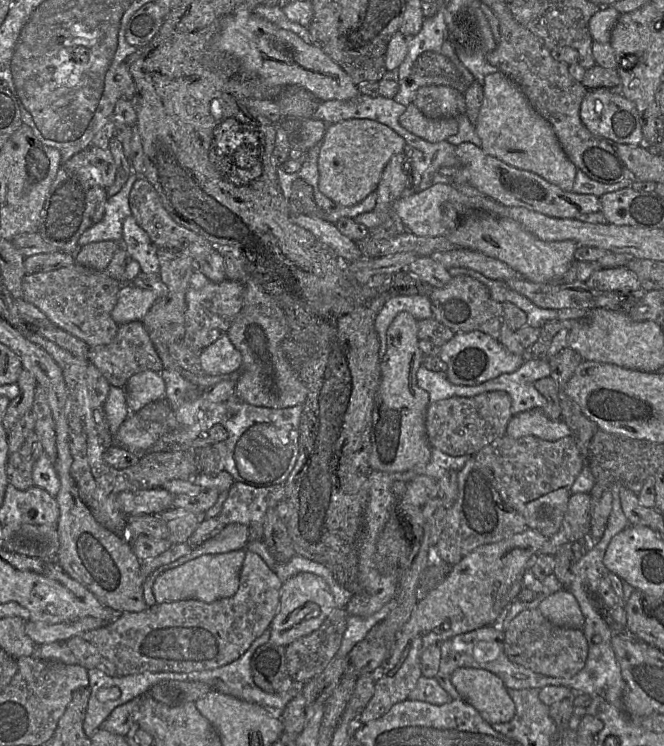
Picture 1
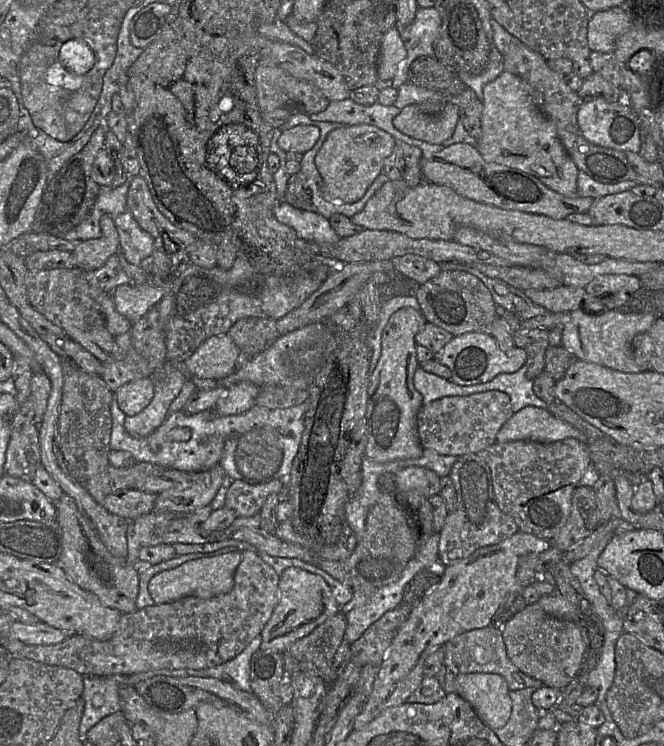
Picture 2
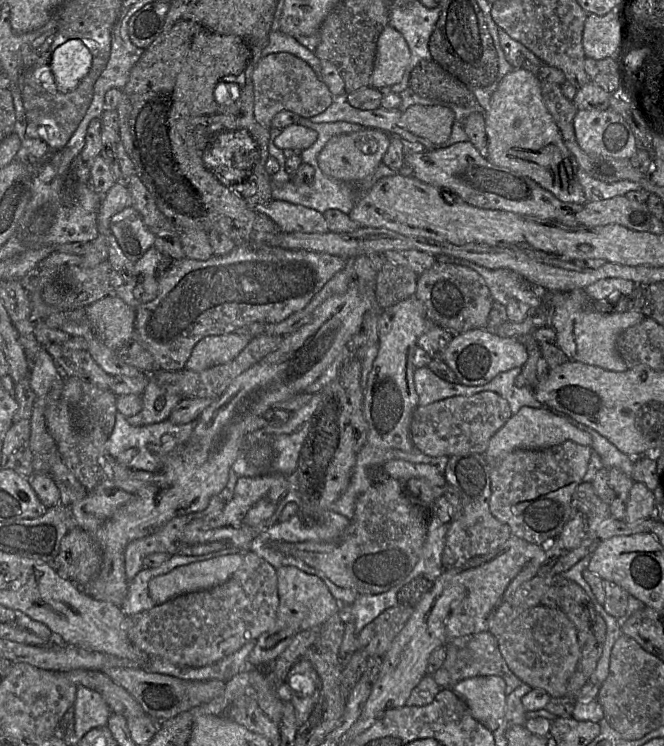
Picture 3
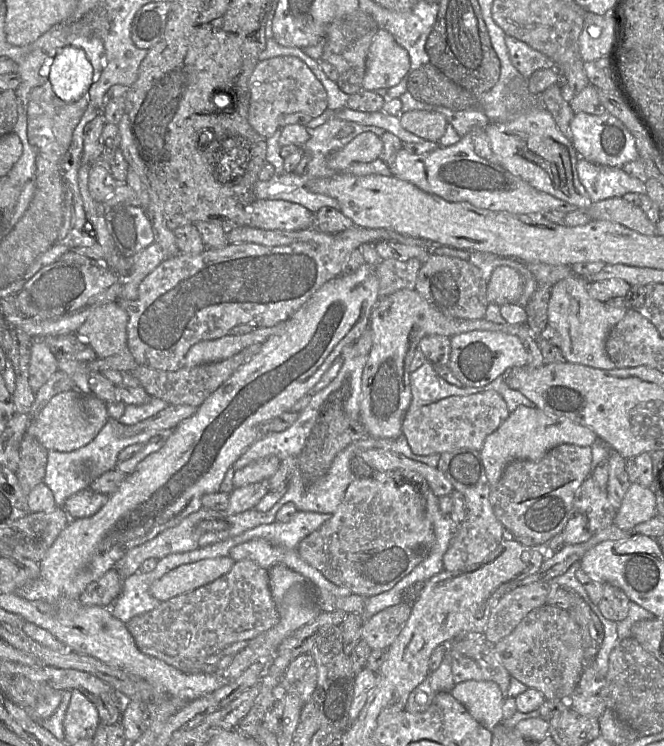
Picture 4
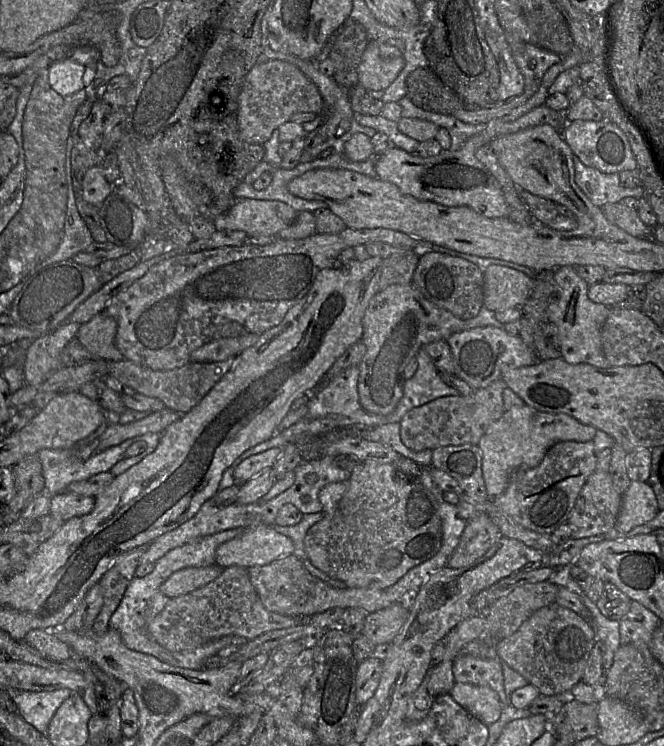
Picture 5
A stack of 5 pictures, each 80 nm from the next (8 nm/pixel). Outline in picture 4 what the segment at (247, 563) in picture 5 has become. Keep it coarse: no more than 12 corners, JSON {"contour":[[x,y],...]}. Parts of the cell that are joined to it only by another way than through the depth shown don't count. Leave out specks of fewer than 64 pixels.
{"contour":[[255,538],[231,548],[237,562],[252,560],[269,570],[281,563],[283,550]]}

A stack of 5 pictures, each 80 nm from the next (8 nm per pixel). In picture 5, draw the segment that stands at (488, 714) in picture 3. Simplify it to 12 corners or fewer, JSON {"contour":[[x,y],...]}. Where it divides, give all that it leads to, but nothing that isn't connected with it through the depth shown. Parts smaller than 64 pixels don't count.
{"contour":[[455,683],[450,695],[486,725],[503,705],[489,687]]}

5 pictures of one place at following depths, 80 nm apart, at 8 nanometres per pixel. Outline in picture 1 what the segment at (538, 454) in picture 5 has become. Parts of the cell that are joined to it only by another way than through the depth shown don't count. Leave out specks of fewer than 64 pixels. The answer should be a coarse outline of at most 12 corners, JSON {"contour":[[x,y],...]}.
{"contour":[[542,409],[513,415],[505,435],[557,441],[571,436]]}

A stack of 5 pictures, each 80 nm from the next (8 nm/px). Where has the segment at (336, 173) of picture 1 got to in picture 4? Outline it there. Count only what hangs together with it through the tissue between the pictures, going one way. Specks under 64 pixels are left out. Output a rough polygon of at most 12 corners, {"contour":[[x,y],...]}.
{"contour":[[373,132],[357,135],[328,155],[328,168],[378,159],[381,138]]}

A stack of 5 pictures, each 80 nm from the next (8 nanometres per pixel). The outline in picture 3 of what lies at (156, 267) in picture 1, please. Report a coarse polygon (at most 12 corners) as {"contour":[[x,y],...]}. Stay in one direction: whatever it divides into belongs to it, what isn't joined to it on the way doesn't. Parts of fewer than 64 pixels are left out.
{"contour":[[133,207],[113,215],[109,228],[133,263],[156,236]]}

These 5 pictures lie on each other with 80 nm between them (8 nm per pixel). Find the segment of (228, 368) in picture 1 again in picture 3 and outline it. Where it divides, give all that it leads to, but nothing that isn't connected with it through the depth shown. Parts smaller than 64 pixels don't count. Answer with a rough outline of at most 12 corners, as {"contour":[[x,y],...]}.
{"contour":[[207,336],[185,368],[203,371],[230,362],[254,337]]}

